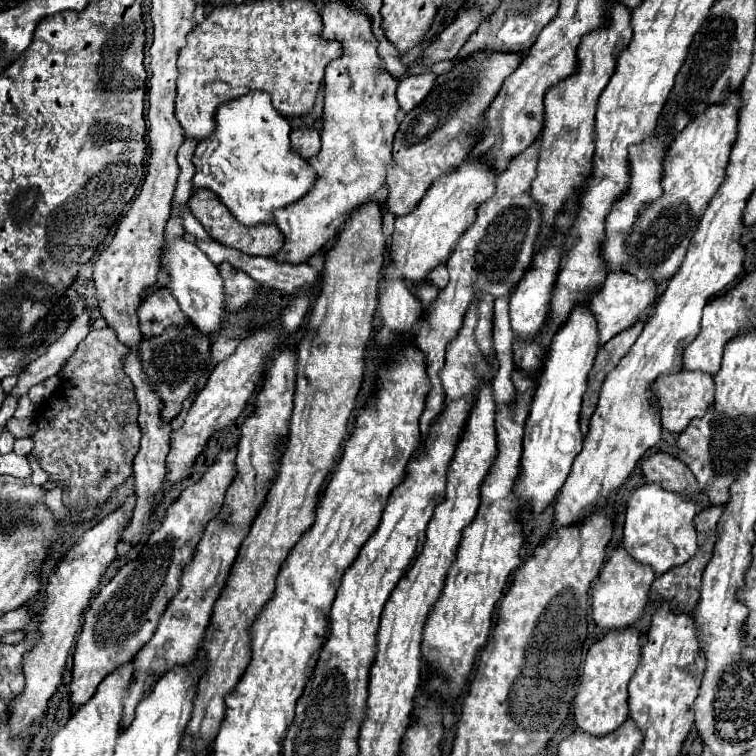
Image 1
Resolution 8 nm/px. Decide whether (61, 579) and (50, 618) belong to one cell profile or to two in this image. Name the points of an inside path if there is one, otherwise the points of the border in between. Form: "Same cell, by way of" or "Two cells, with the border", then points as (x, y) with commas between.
Same cell, by way of (69, 598)

